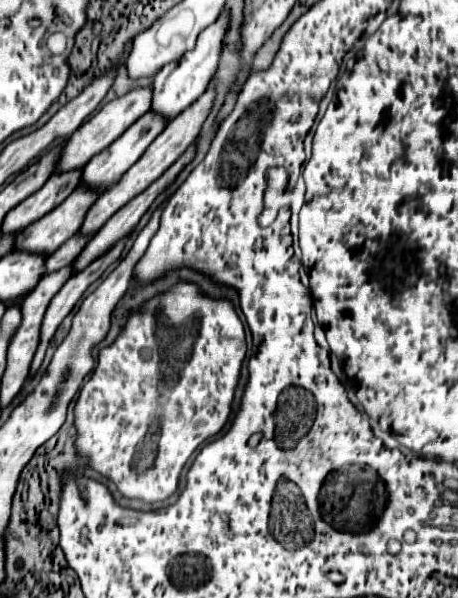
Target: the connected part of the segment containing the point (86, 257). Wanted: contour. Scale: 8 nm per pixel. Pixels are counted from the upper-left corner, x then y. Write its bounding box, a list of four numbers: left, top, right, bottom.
[69,147,195,273]

